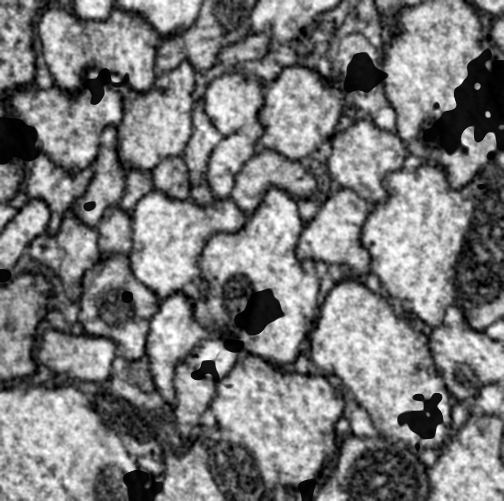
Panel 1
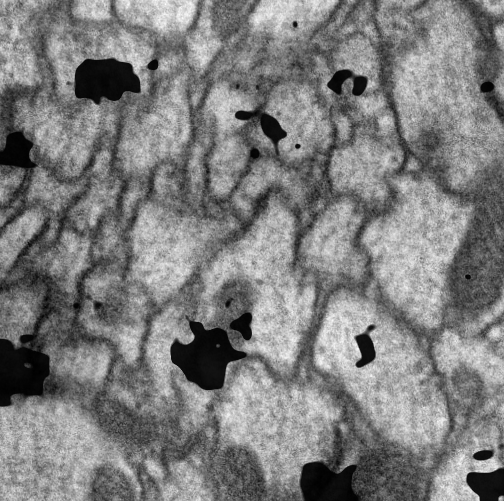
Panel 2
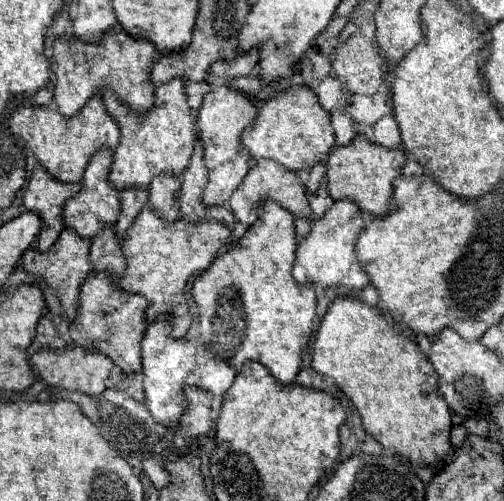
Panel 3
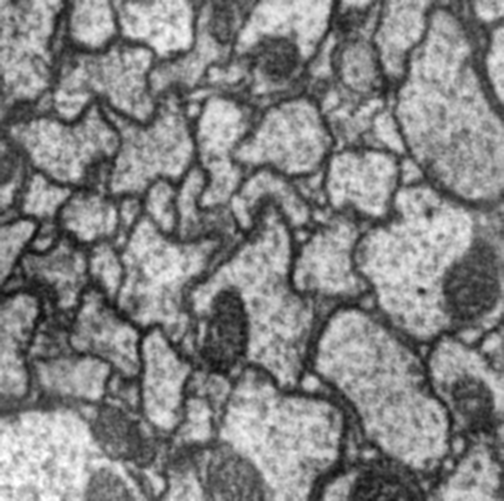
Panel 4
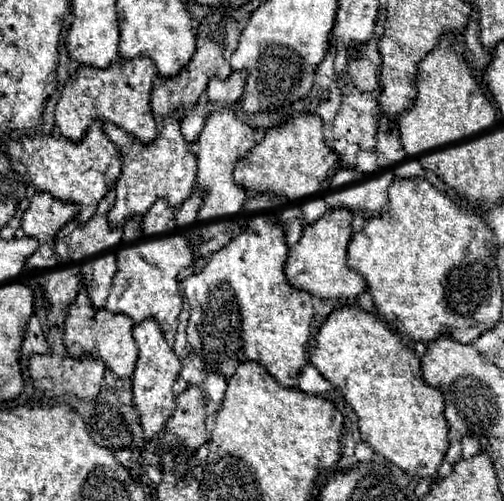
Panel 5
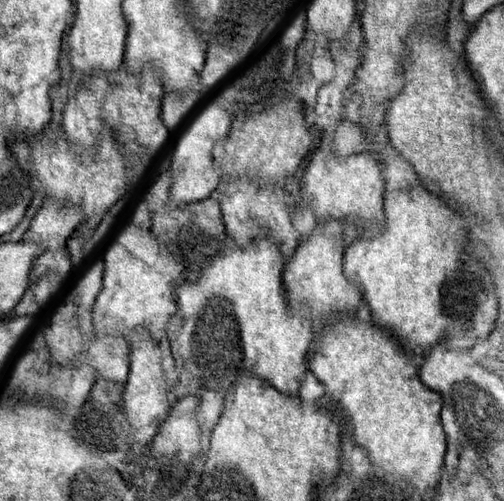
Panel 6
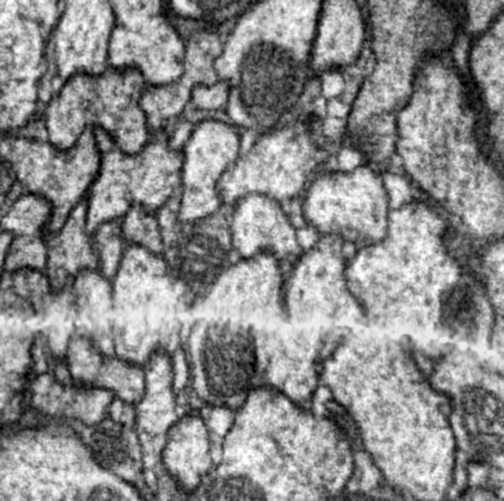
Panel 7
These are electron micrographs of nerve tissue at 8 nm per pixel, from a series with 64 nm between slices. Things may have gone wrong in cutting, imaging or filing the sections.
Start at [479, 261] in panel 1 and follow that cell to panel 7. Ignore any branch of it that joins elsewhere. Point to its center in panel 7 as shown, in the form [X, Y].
[409, 285]

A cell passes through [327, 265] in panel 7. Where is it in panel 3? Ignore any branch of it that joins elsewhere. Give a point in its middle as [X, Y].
[327, 257]

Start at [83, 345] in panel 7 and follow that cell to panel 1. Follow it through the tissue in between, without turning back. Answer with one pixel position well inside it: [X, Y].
[114, 305]

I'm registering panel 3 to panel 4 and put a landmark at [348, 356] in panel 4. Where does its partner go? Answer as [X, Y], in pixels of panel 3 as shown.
[348, 356]

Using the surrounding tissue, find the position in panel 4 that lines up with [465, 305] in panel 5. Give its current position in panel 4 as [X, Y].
[467, 312]

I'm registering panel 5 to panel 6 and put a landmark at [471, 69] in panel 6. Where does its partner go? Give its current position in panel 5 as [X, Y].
[487, 95]

